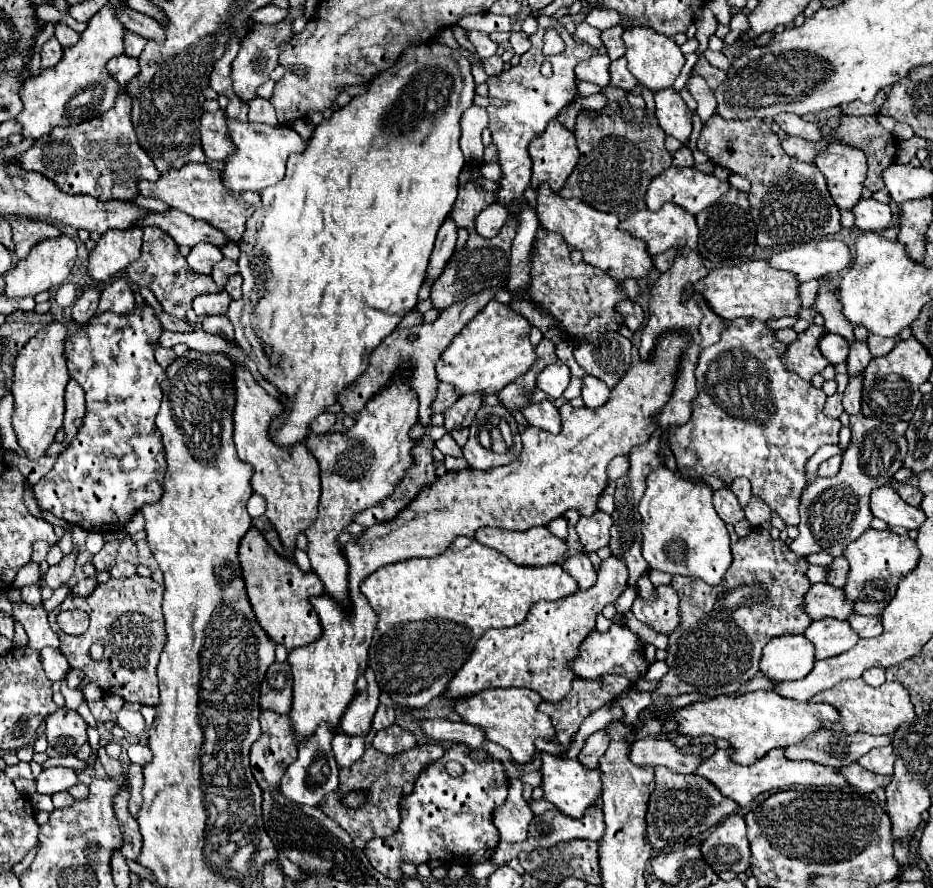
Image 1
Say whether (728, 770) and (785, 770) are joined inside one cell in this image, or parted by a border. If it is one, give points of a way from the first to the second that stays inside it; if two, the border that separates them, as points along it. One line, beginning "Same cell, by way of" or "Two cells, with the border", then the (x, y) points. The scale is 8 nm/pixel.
Same cell, by way of (754, 779)

